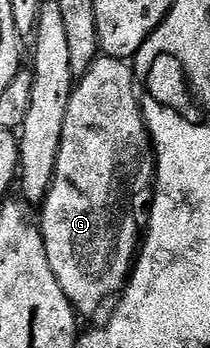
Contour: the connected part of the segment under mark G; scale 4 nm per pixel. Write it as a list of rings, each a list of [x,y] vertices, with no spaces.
[[[99,56],[91,64],[86,74],[76,79],[73,87],[73,95],[67,104],[67,120],[63,120],[63,140],[59,144],[59,156],[55,164],[53,183],[47,192],[45,201],[39,206],[39,225],[43,244],[47,248],[47,260],[51,260],[51,272],[55,272],[55,280],[59,280],[59,288],[67,296],[67,300],[73,305],[78,315],[93,314],[105,301],[116,299],[124,290],[127,275],[137,257],[137,252],[143,237],[143,215],[148,211],[153,192],[153,180],[155,177],[155,155],[153,152],[153,140],[149,137],[149,129],[145,118],[141,115],[141,99],[139,86],[135,81],[135,70],[128,61],[120,58],[106,58]]]

